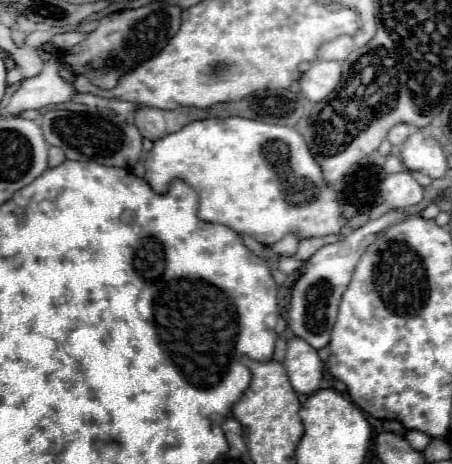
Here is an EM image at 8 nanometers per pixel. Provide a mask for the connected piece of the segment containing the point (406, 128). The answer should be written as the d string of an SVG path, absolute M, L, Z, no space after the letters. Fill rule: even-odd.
M395 125L395 127L389 131L387 139L389 139L391 145L401 145L413 131L415 131L415 127L411 127L411 125Z

